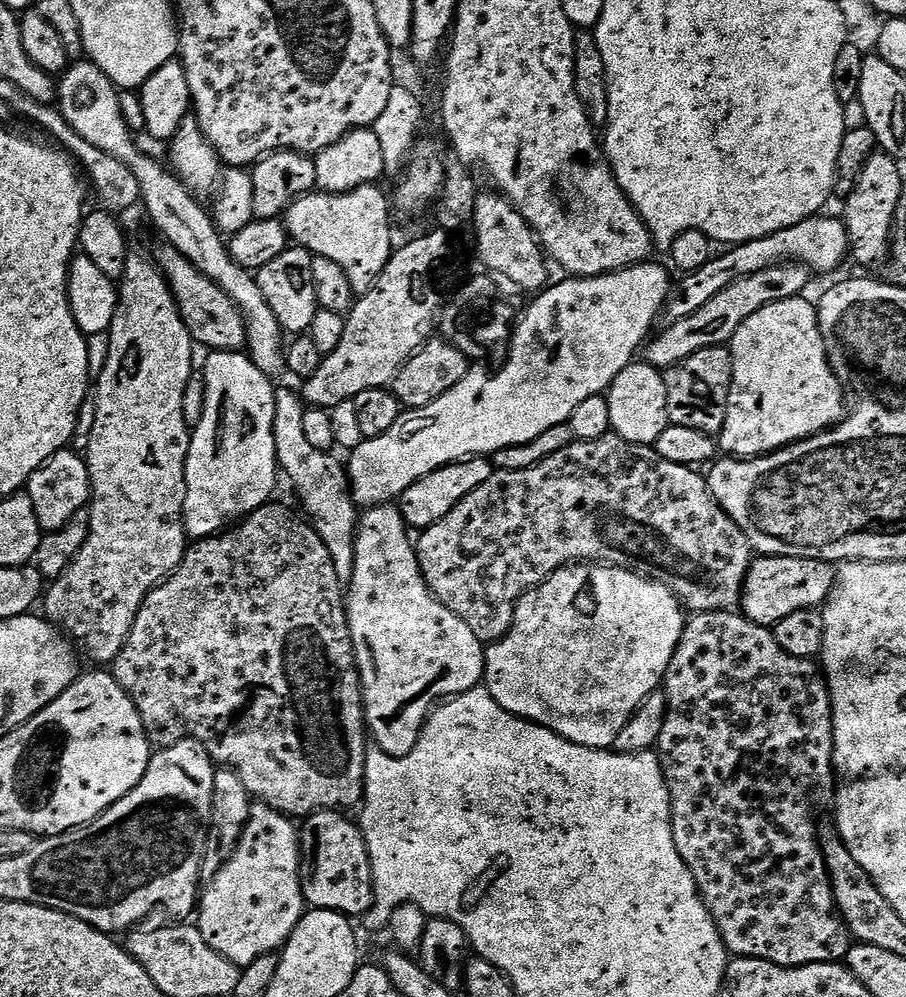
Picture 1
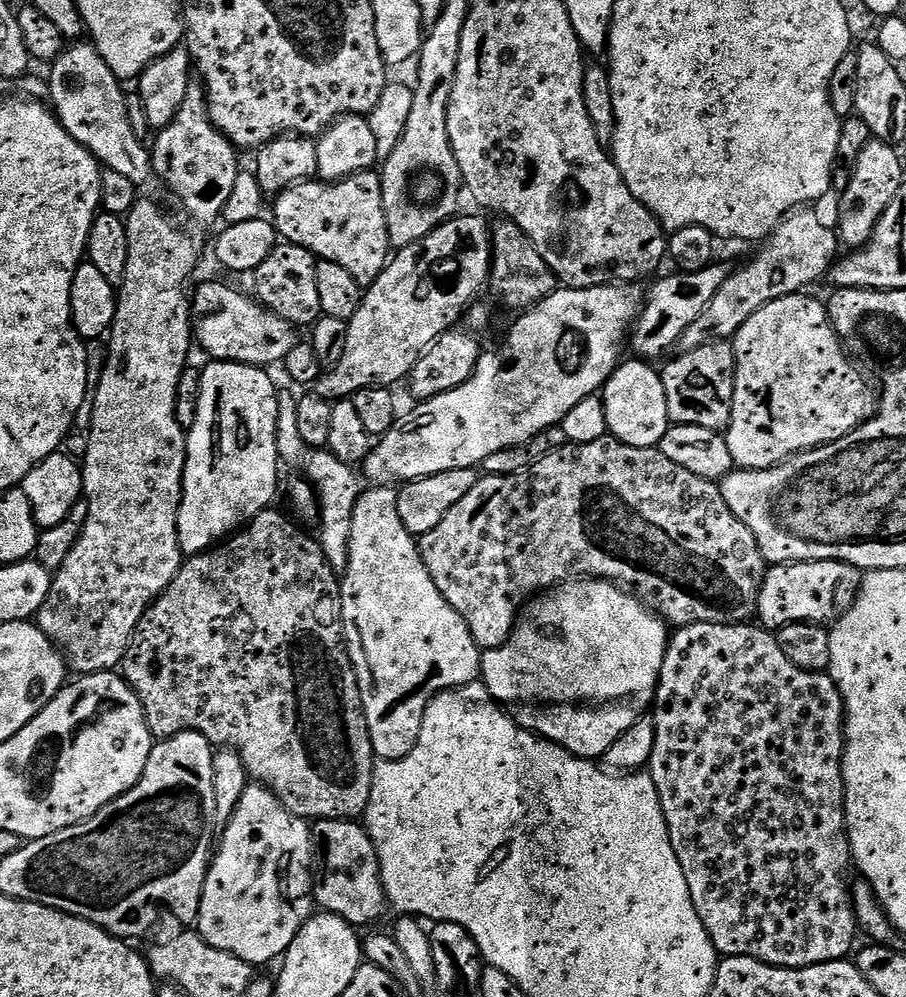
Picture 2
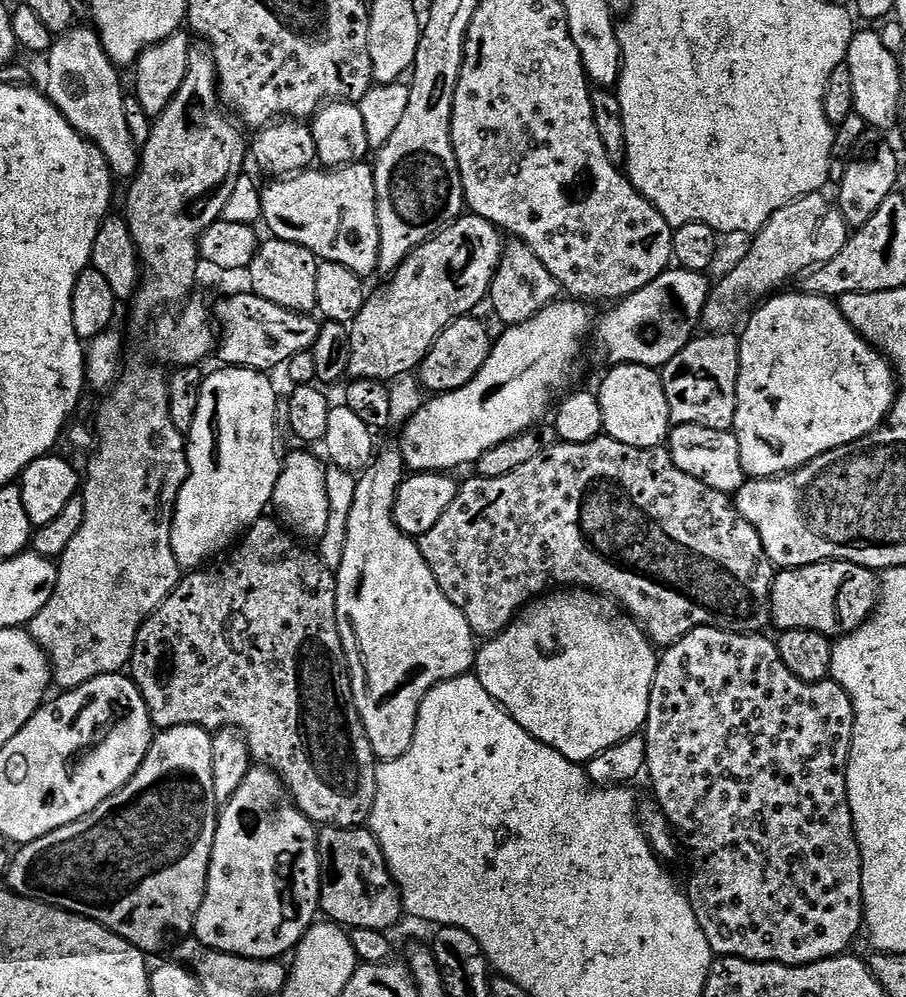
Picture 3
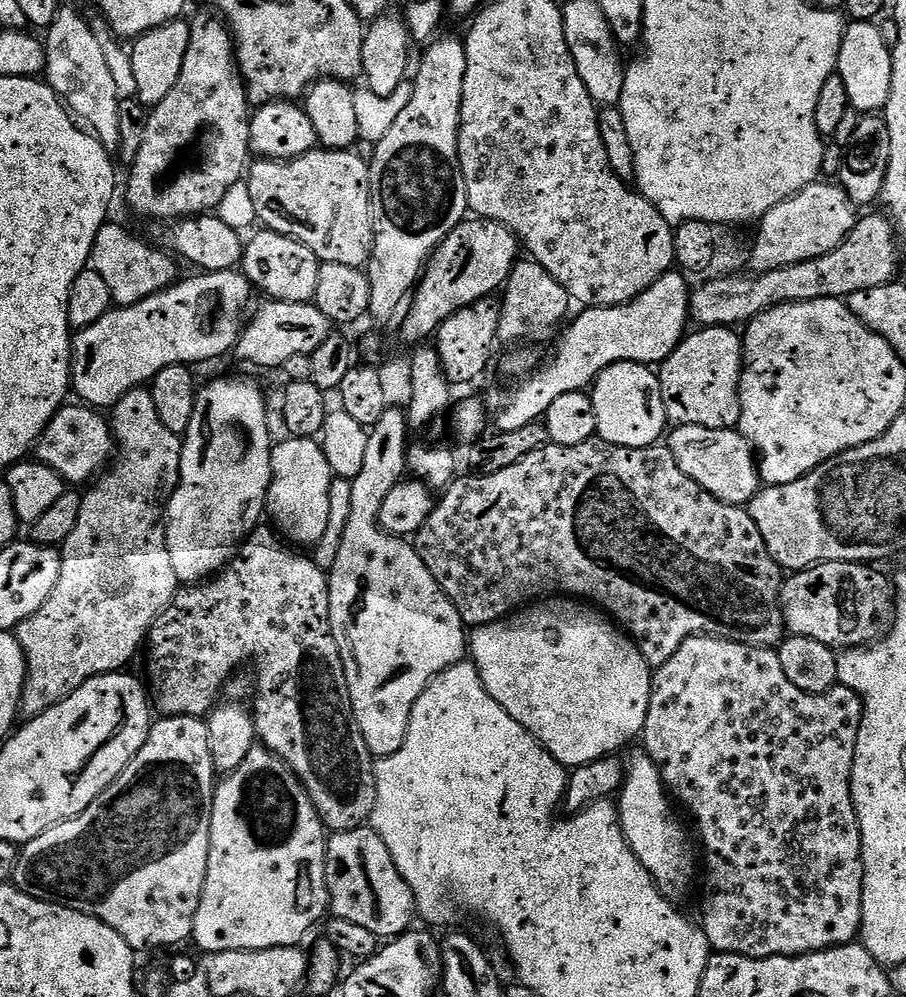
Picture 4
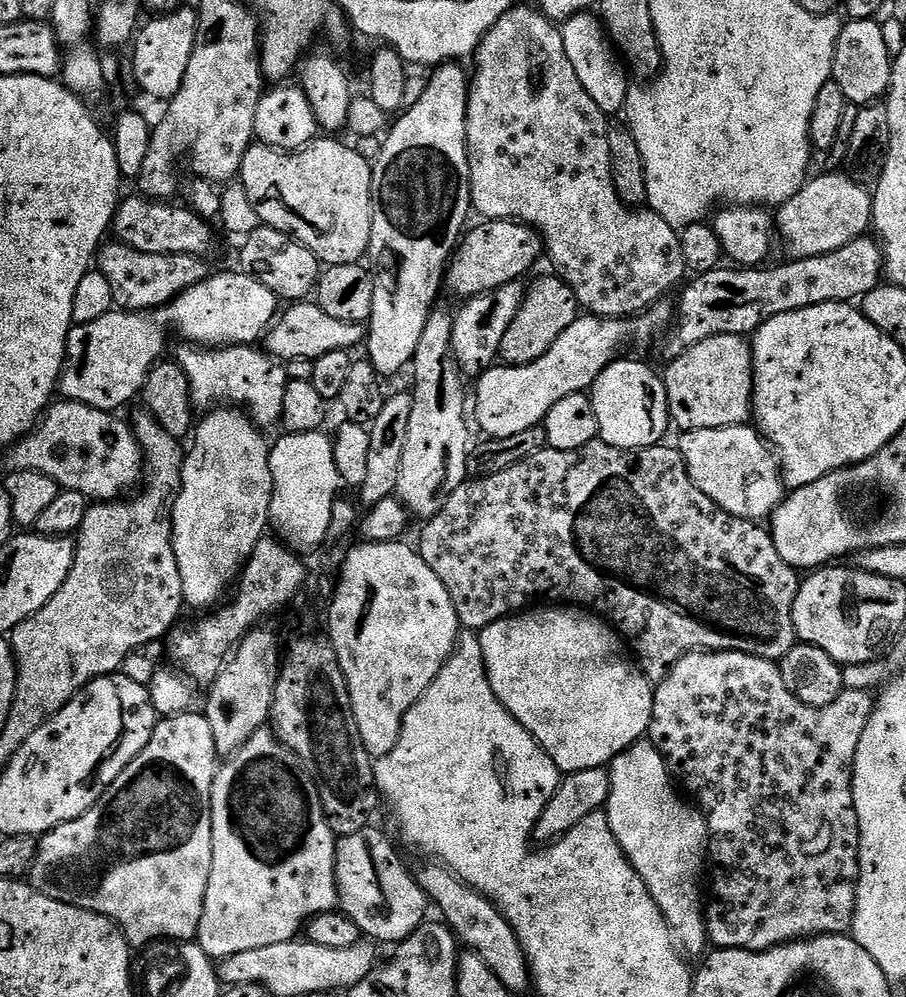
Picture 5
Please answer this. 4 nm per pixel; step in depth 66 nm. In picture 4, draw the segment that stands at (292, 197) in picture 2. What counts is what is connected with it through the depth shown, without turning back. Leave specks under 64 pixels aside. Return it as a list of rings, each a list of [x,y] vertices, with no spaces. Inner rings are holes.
[[[313,150],[297,160],[257,159],[249,167],[246,179],[254,197],[257,221],[267,231],[294,238],[310,250],[321,262],[338,266],[364,268],[372,256],[374,222],[372,221],[372,169],[369,161],[359,157],[356,150],[334,152]]]

